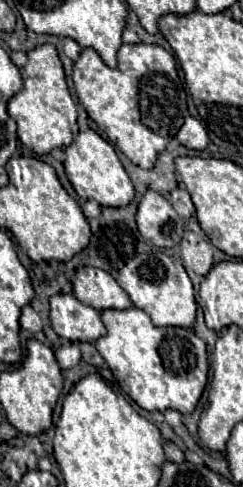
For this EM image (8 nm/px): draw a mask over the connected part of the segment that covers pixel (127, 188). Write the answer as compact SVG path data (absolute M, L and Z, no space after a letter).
M84 130L64 150L64 154L66 154L66 160L64 160L66 176L80 198L84 198L84 200L92 198L100 206L112 206L112 208L130 204L130 200L134 198L134 186L132 186L126 170L122 168L120 158L116 156L114 148L102 136L98 136L94 130Z

